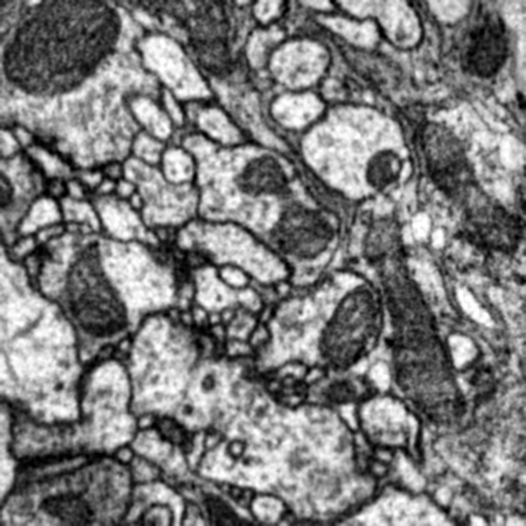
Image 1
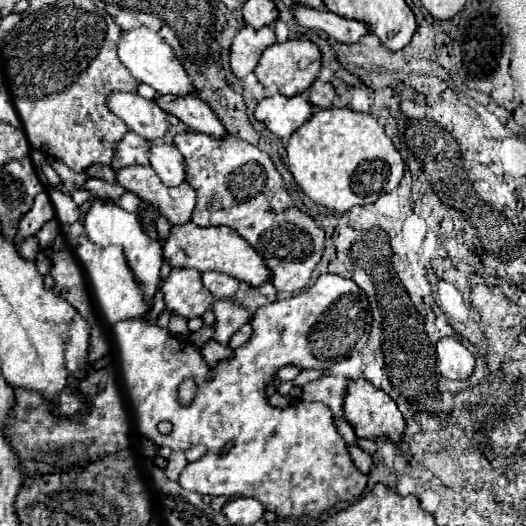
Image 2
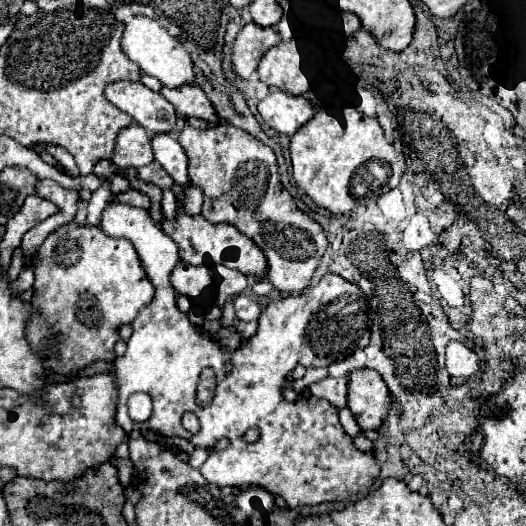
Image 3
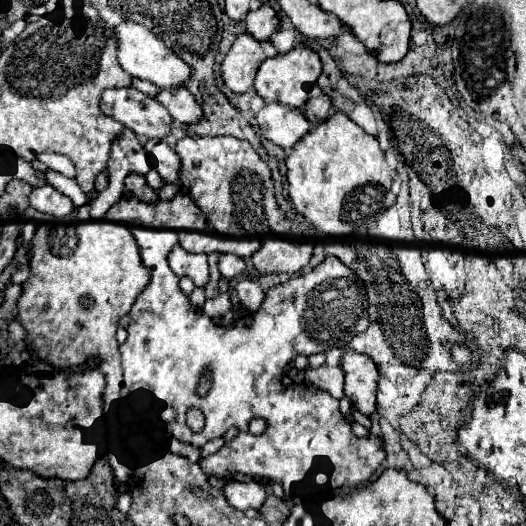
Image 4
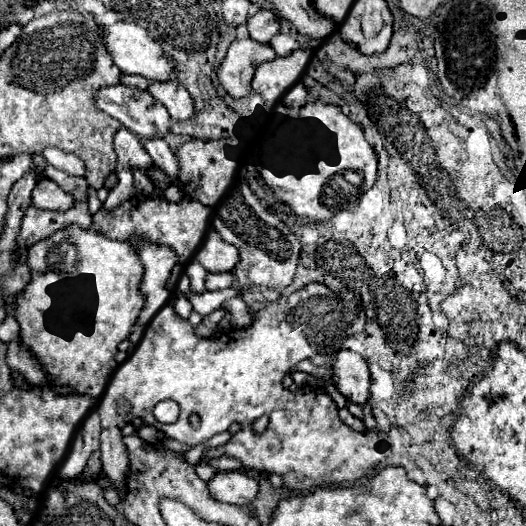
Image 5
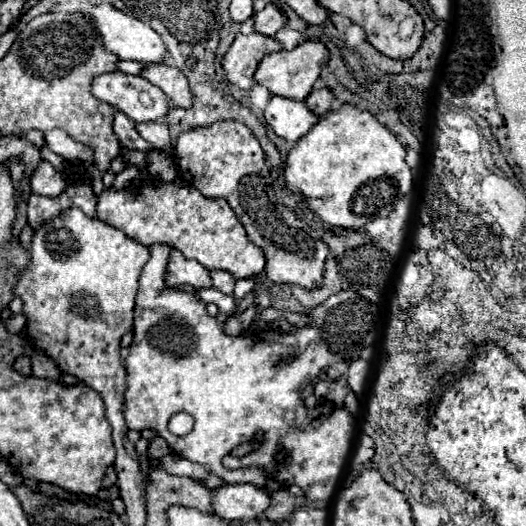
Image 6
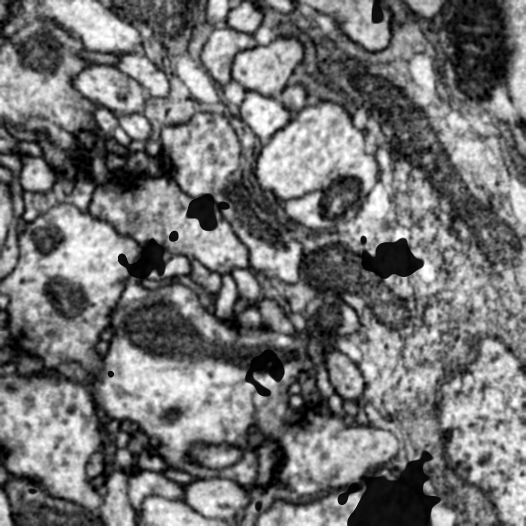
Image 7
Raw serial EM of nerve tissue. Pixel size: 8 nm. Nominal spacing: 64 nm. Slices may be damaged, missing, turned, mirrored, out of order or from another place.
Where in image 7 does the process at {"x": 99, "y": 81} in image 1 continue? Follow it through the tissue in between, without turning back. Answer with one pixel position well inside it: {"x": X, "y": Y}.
{"x": 32, "y": 74}

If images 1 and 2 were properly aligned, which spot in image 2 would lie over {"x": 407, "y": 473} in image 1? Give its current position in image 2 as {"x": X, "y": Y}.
{"x": 396, "y": 476}

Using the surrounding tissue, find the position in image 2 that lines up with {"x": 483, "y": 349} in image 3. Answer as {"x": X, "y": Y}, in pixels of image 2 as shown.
{"x": 477, "y": 352}

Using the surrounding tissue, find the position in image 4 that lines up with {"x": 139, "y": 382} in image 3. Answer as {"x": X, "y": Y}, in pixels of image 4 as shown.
{"x": 139, "y": 371}

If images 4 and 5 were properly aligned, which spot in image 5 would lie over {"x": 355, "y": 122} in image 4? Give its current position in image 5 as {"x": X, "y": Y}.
{"x": 338, "y": 108}

